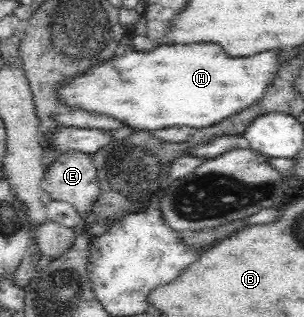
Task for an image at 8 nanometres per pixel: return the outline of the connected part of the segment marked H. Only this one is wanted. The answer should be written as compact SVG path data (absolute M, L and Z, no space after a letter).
M126 42L117 53L120 56L112 56L106 62L94 64L88 70L67 77L54 84L52 93L58 97L61 111L74 112L74 110L86 110L90 114L98 116L110 116L134 131L156 132L164 128L196 128L204 129L215 126L218 122L244 111L250 104L254 104L258 98L262 98L264 91L278 68L278 52L259 52L252 56L230 58L214 43L198 43L187 45L162 45L151 51L142 52L131 48Z

